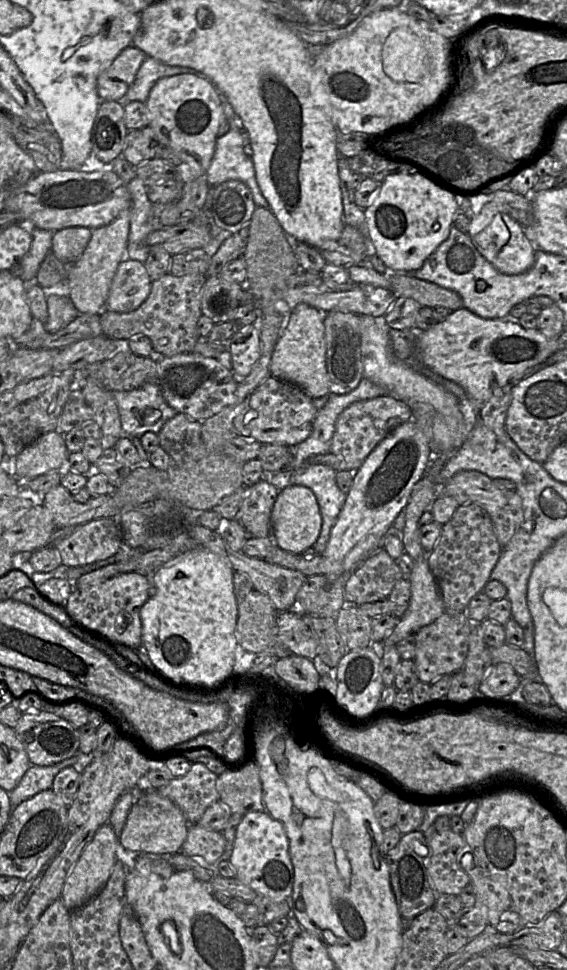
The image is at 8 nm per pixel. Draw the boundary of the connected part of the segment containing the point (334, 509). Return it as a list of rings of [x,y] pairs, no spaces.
[[[331,435],[330,439],[327,439],[326,450],[315,451],[315,453],[312,453],[311,455],[305,454],[304,459],[303,456],[294,456],[294,459],[290,465],[287,465],[284,469],[278,472],[270,474],[268,477],[269,482],[279,491],[290,485],[301,485],[309,488],[314,493],[322,517],[319,537],[312,546],[317,555],[322,555],[326,549],[331,529],[334,526],[339,513],[341,512],[346,499],[346,494],[344,494],[337,486],[336,473],[338,471],[335,471],[333,468],[322,464],[307,464],[307,459],[314,455],[330,453],[332,437],[333,436]]]

